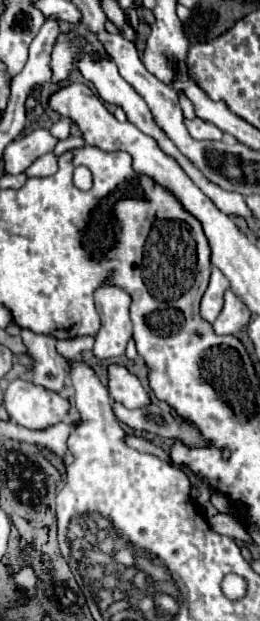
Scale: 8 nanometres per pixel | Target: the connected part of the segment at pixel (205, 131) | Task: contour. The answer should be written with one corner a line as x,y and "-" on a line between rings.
198,117
194,121
186,121
186,127
188,127
188,131
190,131
190,135
194,139
214,139
214,141
220,141
222,135
224,135
220,129
216,129
210,123
202,123

